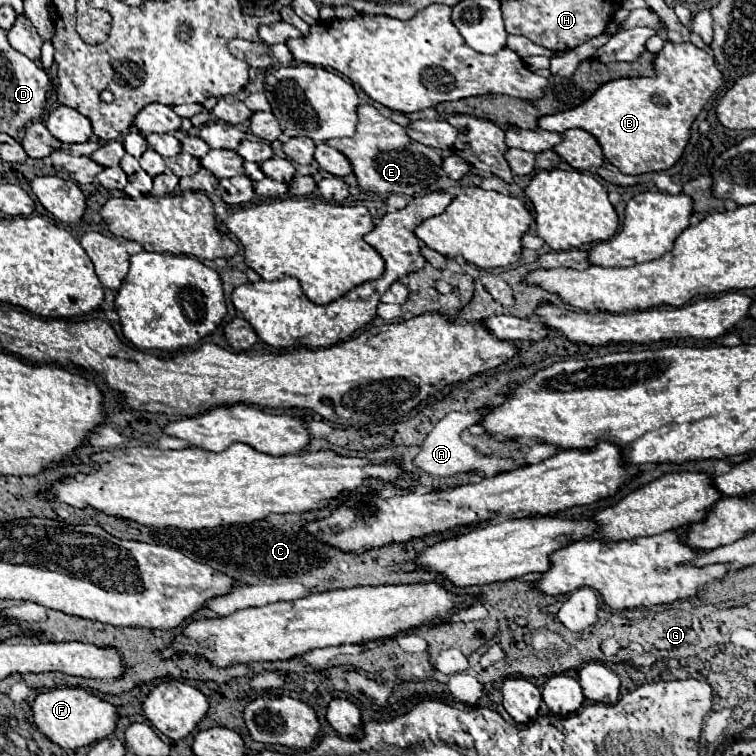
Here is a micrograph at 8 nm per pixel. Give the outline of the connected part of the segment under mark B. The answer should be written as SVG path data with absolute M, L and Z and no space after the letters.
M667 41L665 49L655 55L653 69L653 79L633 77L603 83L579 107L541 117L539 127L557 133L565 133L573 127L589 131L603 147L605 159L627 175L641 175L673 167L689 143L693 121L723 83L723 75L715 67L715 59L689 41Z

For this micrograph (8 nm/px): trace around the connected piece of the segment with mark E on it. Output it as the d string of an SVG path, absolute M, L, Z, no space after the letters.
M359 105L357 109L359 125L351 139L327 141L331 147L349 157L357 183L373 193L397 193L405 197L415 197L427 193L439 179L443 159L437 149L413 141L405 127L383 117L373 105Z

